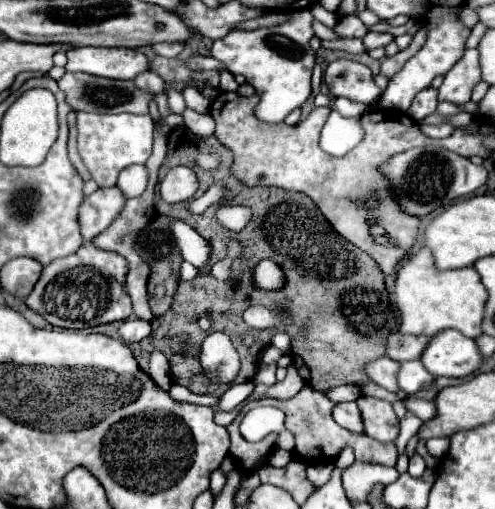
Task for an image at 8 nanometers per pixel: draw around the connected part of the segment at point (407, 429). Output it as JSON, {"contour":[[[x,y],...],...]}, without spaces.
{"contour":[[[406,412],[406,416],[400,420],[400,434],[398,434],[398,438],[396,438],[396,446],[398,446],[398,450],[402,452],[404,448],[406,448],[406,444],[408,444],[408,440],[416,434],[416,430],[422,426],[422,420],[414,414],[414,412]]]}

